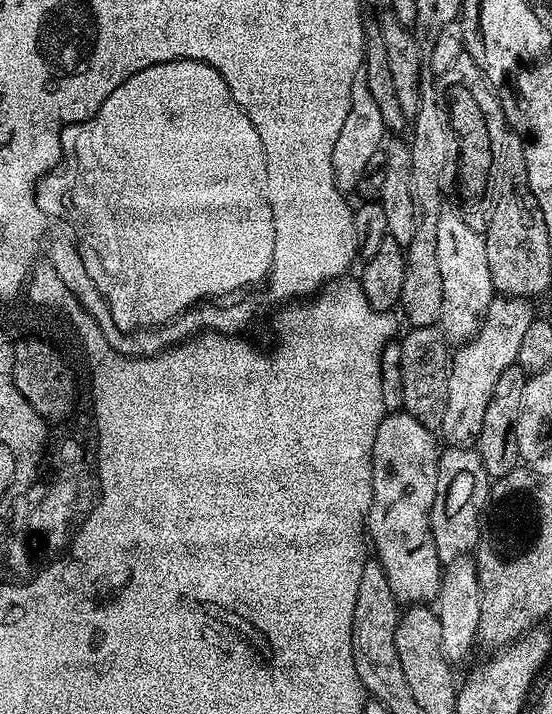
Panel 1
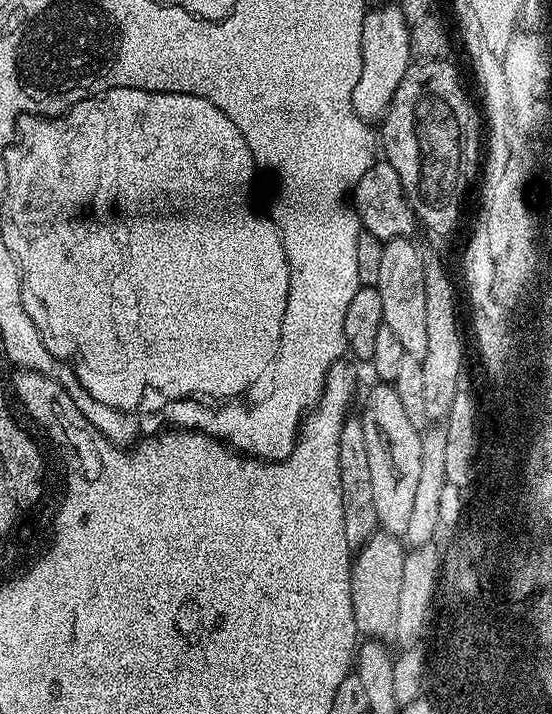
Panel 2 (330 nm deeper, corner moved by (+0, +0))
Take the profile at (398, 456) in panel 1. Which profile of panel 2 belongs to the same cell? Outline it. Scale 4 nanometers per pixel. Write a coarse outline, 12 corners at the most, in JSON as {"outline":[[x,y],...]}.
{"outline":[[391,383],[358,413],[378,522],[400,538],[422,473],[422,433]]}

